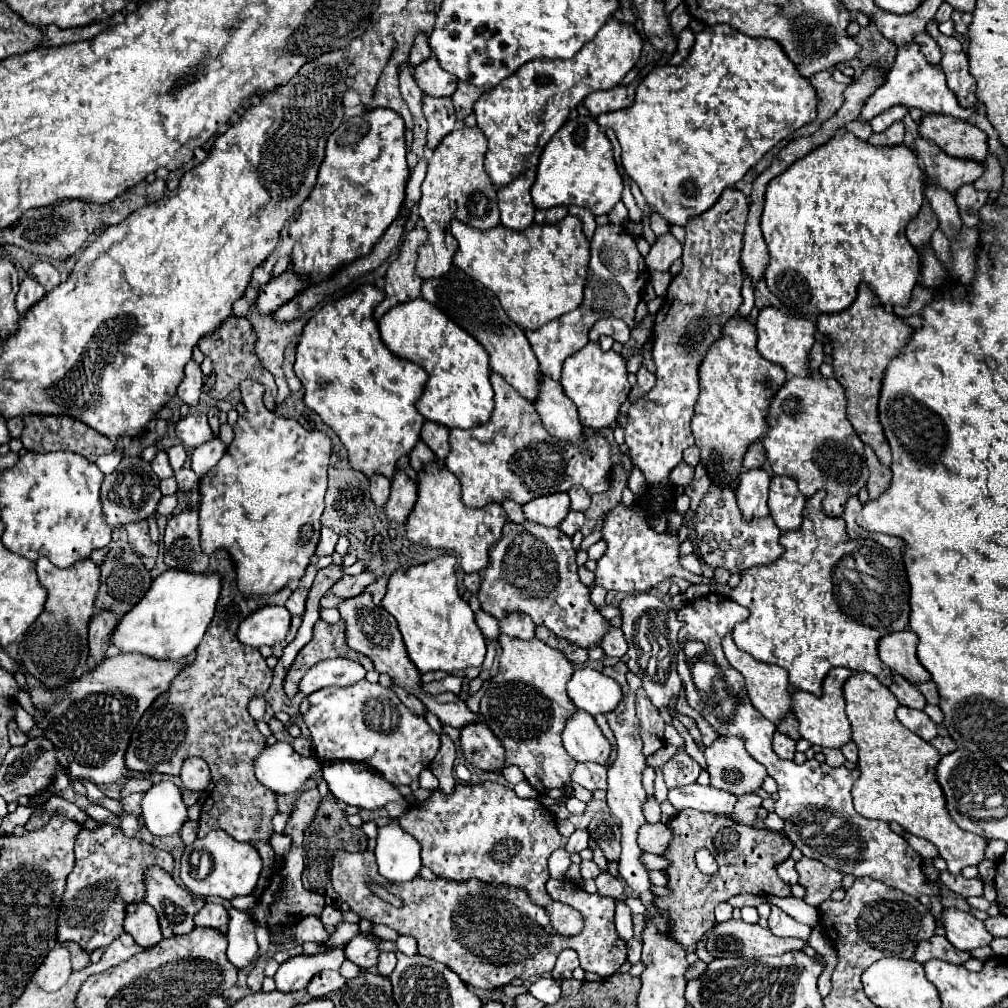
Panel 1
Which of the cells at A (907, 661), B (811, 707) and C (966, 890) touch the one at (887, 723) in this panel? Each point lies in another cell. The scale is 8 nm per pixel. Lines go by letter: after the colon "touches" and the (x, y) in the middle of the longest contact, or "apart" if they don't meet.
A: apart
B: touches (844, 705)
C: touches (953, 873)

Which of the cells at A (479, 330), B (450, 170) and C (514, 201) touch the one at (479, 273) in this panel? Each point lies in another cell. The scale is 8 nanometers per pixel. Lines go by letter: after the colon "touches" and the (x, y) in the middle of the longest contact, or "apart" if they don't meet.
A: touches (491, 291)
B: touches (467, 225)
C: touches (516, 229)

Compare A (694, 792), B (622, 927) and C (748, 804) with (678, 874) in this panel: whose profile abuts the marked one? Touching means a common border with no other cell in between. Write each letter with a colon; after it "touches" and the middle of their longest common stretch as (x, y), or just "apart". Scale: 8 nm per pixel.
A: touches (705, 812)
B: apart
C: touches (740, 821)

